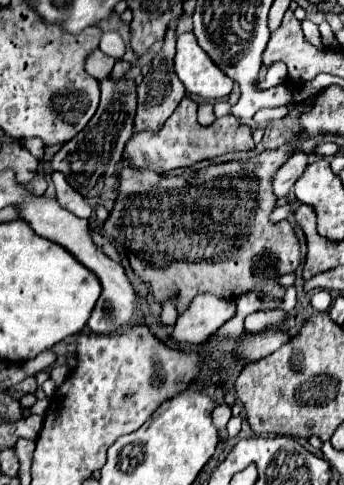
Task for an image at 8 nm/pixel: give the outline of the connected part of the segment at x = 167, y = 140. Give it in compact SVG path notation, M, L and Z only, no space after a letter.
M185 96L157 134L145 132L127 142L125 158L121 160L121 164L131 164L137 168L151 168L157 172L169 172L179 166L193 166L195 162L205 160L205 158L217 158L231 150L249 150L255 146L251 138L251 128L241 124L239 118L235 118L233 114L217 118L207 128L197 122L197 108L199 108L199 102L193 100L191 96Z

